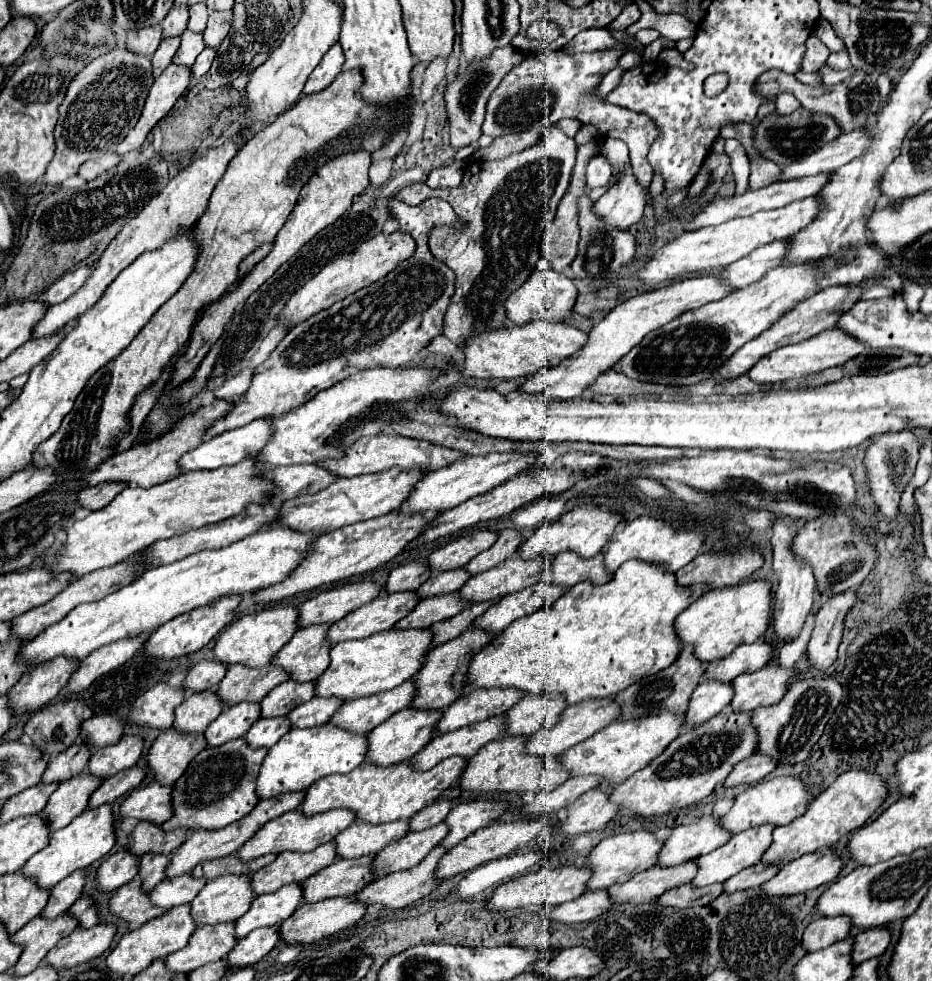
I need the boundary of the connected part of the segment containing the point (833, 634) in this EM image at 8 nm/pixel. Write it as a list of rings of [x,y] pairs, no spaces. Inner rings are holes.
[[[840,593],[836,597],[830,597],[820,611],[814,615],[814,629],[806,647],[808,663],[816,669],[828,669],[836,657],[838,657],[838,645],[842,639],[844,629],[844,617],[850,611],[850,607],[856,601],[856,593]]]

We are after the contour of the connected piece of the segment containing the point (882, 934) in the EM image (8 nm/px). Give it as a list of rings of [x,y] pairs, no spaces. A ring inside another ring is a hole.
[[[876,927],[876,929],[868,929],[862,931],[854,937],[854,945],[852,945],[852,963],[860,965],[866,959],[874,959],[878,955],[882,955],[886,951],[890,943],[890,931],[886,927]]]

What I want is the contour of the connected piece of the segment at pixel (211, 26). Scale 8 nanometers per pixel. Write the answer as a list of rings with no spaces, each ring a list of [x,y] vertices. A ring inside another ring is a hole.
[[[220,11],[214,17],[208,17],[208,25],[202,33],[206,47],[218,47],[220,41],[226,37],[228,29],[230,29],[230,21],[232,21],[232,11]]]

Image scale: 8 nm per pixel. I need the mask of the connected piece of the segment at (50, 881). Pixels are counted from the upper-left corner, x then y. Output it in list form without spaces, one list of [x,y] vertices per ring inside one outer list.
[[[110,805],[88,809],[82,815],[78,815],[64,829],[54,831],[50,835],[50,843],[26,861],[26,865],[22,867],[22,873],[24,873],[24,877],[32,877],[40,889],[50,889],[52,885],[60,883],[74,871],[84,869],[84,867],[92,865],[94,861],[98,861],[100,857],[104,857],[114,847],[114,841],[116,839],[114,839]]]

